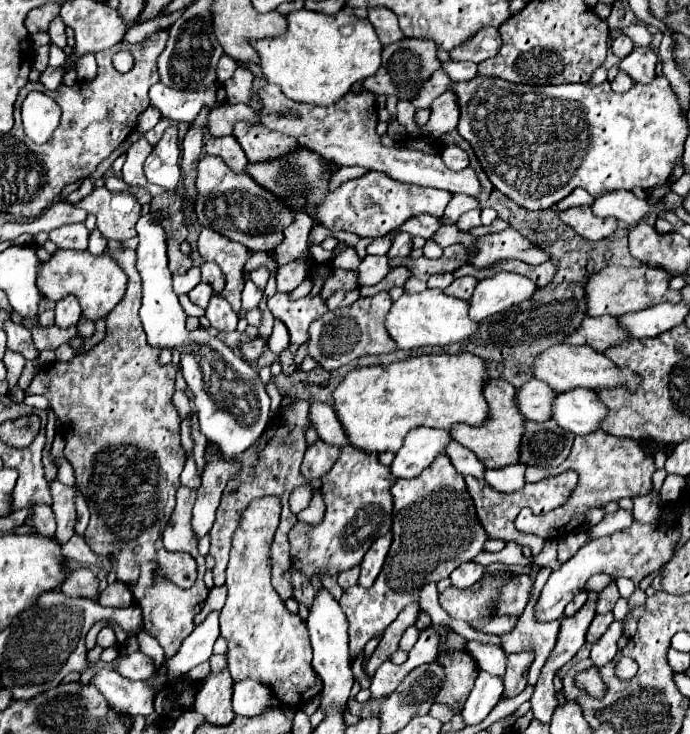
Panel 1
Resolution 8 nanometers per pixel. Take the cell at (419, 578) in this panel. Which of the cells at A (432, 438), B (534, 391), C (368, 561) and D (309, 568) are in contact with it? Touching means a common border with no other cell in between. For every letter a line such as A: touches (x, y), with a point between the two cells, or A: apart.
A: touches (423, 470)
B: apart
C: touches (382, 565)
D: touches (393, 504)

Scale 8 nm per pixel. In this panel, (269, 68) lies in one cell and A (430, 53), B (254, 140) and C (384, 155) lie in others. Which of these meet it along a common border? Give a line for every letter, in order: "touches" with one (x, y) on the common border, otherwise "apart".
A: touches (378, 67)
B: apart
C: touches (304, 101)

